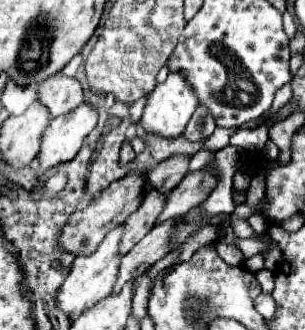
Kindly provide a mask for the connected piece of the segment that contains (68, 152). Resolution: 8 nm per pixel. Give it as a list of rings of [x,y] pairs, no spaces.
[[[82,103],[72,111],[72,115],[62,115],[60,119],[52,119],[50,125],[44,129],[42,141],[40,141],[40,153],[38,153],[38,169],[36,179],[42,179],[42,175],[66,161],[72,161],[76,153],[82,147],[84,137],[96,127],[98,113]]]

